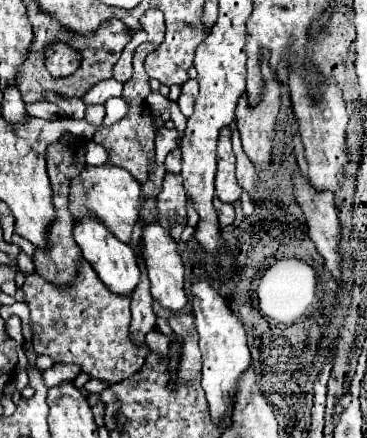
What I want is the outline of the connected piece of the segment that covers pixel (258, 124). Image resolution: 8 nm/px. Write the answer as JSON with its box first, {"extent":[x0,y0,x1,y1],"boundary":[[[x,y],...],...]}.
{"extent":[236,55,280,171],"boundary":[[[264,55],[264,63],[262,63],[262,75],[264,75],[264,89],[262,89],[262,101],[256,109],[248,107],[248,99],[246,95],[240,97],[238,107],[236,107],[236,125],[238,125],[238,133],[244,145],[246,155],[250,157],[252,165],[260,171],[268,169],[272,165],[272,149],[274,149],[274,139],[276,139],[276,119],[278,119],[278,111],[280,111],[280,85],[276,83],[270,67],[268,67],[268,55]]]}

